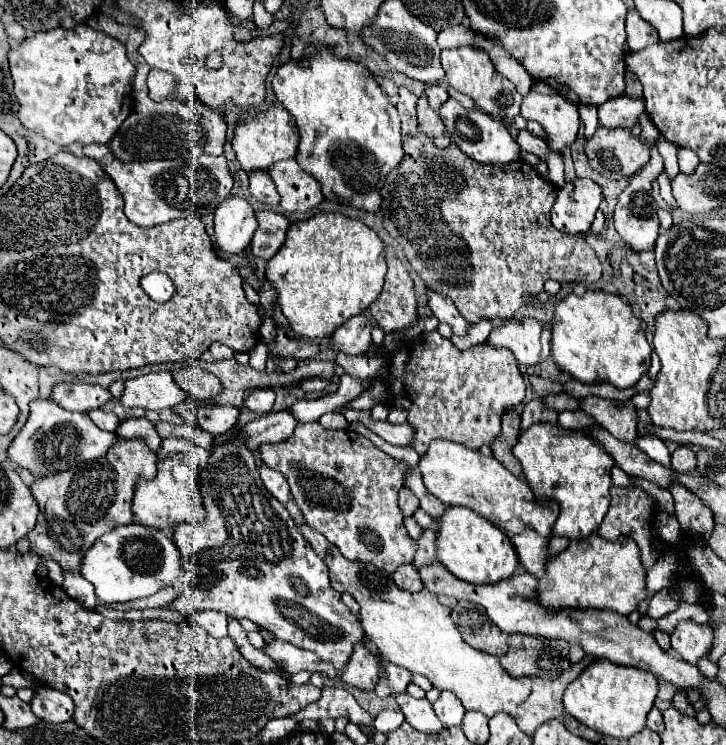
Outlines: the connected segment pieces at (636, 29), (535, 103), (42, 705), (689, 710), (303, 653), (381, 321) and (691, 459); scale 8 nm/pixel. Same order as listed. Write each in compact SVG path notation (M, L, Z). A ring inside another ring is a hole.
M631 8L627 14L627 44L629 44L629 48L639 52L655 42L659 42L657 30L651 24L647 24L635 8Z
M529 92L521 104L521 116L525 120L535 120L545 130L547 148L561 154L563 148L575 142L579 130L579 108L561 96L543 96Z
M39 686L35 690L35 696L31 698L31 710L37 718L59 724L67 722L73 716L73 702L67 694L51 690L47 686Z
M677 692L675 694L675 698L673 698L673 706L675 706L675 710L679 710L681 714L687 714L689 718L695 718L695 710L693 710L693 706L687 702L687 696L685 696L685 692Z
M267 640L265 646L261 648L273 662L277 662L283 670L295 674L301 670L309 670L309 672L319 672L319 674L327 674L331 680L339 682L339 674L335 672L335 668L331 664L321 662L313 652L309 650L301 650L297 646L291 646L289 642L283 640Z
M385 246L385 260L385 286L379 298L369 306L369 314L385 334L391 334L401 332L419 320L419 300L407 268L391 246Z
M679 446L679 448L671 454L671 462L673 462L673 468L675 468L677 472L697 470L697 454L695 454L689 446Z

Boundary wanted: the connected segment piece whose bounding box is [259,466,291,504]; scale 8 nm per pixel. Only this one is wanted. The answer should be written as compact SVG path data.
M261 466L259 472L261 472L261 480L263 480L265 488L267 488L281 504L287 504L287 500L291 498L291 492L289 492L289 484L287 484L287 480L283 478L283 474L281 474L281 472L275 472L275 470L267 468L267 466Z

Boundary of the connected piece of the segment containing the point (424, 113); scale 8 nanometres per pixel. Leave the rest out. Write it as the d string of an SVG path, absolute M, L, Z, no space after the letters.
M421 96L417 102L417 118L419 118L419 132L427 134L429 138L437 138L445 134L445 126L435 110L429 108L427 98Z

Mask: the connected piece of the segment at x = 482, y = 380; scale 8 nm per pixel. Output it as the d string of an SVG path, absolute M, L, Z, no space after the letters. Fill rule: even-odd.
M437 330L425 334L419 340L403 342L391 358L391 372L383 372L381 380L391 388L393 398L389 404L409 410L409 424L415 428L413 448L419 454L425 454L427 446L435 438L447 438L453 442L463 442L465 446L479 450L483 444L491 444L493 438L501 432L501 416L507 408L517 406L525 398L525 382L519 370L519 362L507 348L491 348L487 344L477 344L469 350L457 350L451 340L443 338Z

